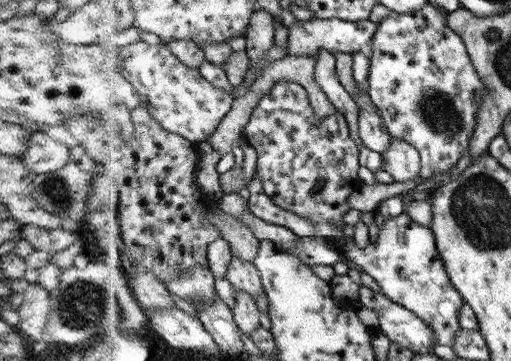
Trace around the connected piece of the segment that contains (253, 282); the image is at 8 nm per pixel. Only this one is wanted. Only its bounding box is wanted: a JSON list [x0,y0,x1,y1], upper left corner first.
[228,252,264,300]

